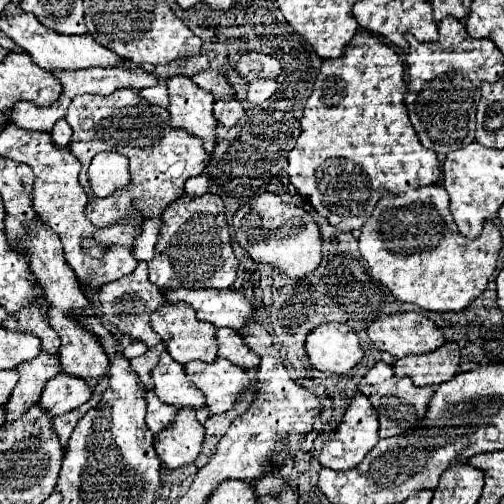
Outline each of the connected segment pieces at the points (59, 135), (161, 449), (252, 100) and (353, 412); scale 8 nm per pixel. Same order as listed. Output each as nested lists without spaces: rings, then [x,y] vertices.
[[[66,120],[56,122],[56,126],[52,128],[52,140],[56,140],[58,146],[68,146],[70,142],[70,126]]]
[[[178,410],[172,426],[156,434],[154,448],[168,470],[192,464],[202,452],[204,426],[196,420],[194,410]]]
[[[254,80],[248,84],[246,90],[246,102],[250,106],[260,106],[264,104],[272,94],[276,94],[276,80]]]
[[[356,394],[352,398],[352,404],[348,406],[344,420],[340,428],[330,436],[330,442],[324,444],[322,454],[320,454],[320,464],[324,468],[332,470],[350,470],[362,462],[362,458],[376,446],[378,442],[378,416],[376,410],[372,410],[372,404],[364,394]]]

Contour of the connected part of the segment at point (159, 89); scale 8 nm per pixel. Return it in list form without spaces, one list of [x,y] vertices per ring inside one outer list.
[[[158,84],[154,88],[142,88],[140,90],[140,98],[144,98],[150,104],[158,104],[158,106],[168,108],[168,90],[166,90],[166,84]]]

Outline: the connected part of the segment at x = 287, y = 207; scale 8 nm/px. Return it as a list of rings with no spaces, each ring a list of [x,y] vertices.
[[[264,192],[238,208],[234,214],[234,236],[252,260],[266,262],[272,268],[276,266],[292,280],[300,280],[314,272],[322,260],[322,236],[318,224],[306,210],[294,204],[284,204],[280,196],[272,192]]]

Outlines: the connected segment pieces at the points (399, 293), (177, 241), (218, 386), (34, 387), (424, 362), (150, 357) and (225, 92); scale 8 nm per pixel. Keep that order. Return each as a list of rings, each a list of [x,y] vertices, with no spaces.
[[[430,184],[408,190],[404,194],[388,192],[384,198],[380,198],[374,206],[374,212],[360,230],[358,248],[364,260],[368,262],[372,276],[380,280],[384,286],[388,286],[388,290],[398,300],[412,302],[422,310],[430,312],[460,312],[484,292],[486,282],[496,268],[502,238],[500,230],[492,222],[486,222],[481,234],[474,240],[462,236],[448,210],[448,192],[438,184]]]
[[[202,194],[198,198],[182,196],[168,204],[162,214],[162,230],[156,244],[156,254],[148,262],[150,280],[160,286],[160,290],[174,288],[230,288],[236,280],[238,260],[232,252],[232,242],[228,234],[228,222],[224,214],[224,202],[216,194]]]
[[[216,358],[212,364],[194,360],[184,368],[188,380],[206,394],[206,408],[210,414],[222,414],[230,410],[240,394],[250,386],[248,372],[232,366],[232,362],[224,358]]]
[[[40,352],[34,360],[20,364],[16,370],[20,374],[20,380],[18,380],[16,388],[12,390],[8,404],[4,406],[6,422],[20,418],[20,414],[24,414],[24,410],[28,410],[28,406],[32,406],[40,400],[44,384],[60,372],[60,356]]]
[[[446,342],[428,354],[408,354],[394,362],[396,376],[408,376],[416,386],[438,386],[458,374],[458,344]]]
[[[160,342],[158,346],[148,348],[146,354],[142,354],[142,356],[130,360],[130,368],[138,374],[138,378],[140,378],[140,382],[144,384],[146,390],[152,390],[152,386],[154,386],[154,384],[152,384],[152,376],[150,376],[150,372],[152,372],[154,366],[158,364],[158,358],[160,358],[160,354],[162,354],[164,350],[166,350],[166,344]]]
[[[214,70],[198,72],[196,76],[192,76],[192,80],[194,80],[200,88],[204,88],[204,90],[212,92],[216,100],[218,100],[218,98],[224,98],[224,96],[232,96],[232,94],[234,94],[234,92],[232,92],[232,88],[230,88],[230,84],[226,82],[226,78],[224,78],[220,72],[214,72]]]

